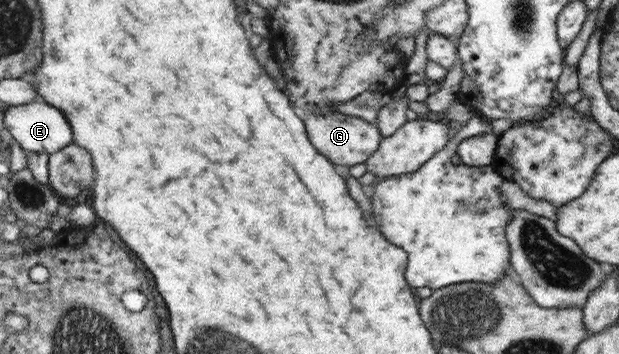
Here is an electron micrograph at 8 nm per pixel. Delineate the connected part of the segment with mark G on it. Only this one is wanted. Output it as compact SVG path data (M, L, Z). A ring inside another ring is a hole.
M313 111L304 115L303 120L308 135L312 135L312 143L316 143L316 152L324 151L324 155L328 155L328 160L336 163L336 166L346 169L361 164L370 158L370 153L374 154L379 148L379 128L368 125L368 122L358 117L347 116L338 111Z

